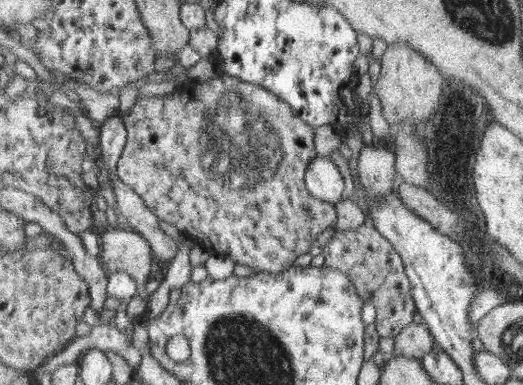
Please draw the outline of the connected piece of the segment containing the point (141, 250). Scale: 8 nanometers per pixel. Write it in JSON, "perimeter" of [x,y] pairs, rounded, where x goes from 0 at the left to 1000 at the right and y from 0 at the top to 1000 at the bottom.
{"perimeter":[[[205,592],[195,597],[191,616],[195,618],[197,652],[191,670],[199,683],[207,717],[226,701],[247,709],[264,735],[270,751],[283,751],[291,735],[283,727],[287,719],[287,694],[291,694],[293,647],[287,629],[260,600],[218,597]]]}

